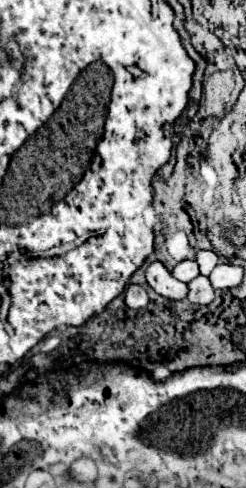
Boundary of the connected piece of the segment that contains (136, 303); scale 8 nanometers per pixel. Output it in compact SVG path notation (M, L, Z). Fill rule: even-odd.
M128 285L126 289L126 305L130 309L144 309L148 305L148 293L140 285Z

